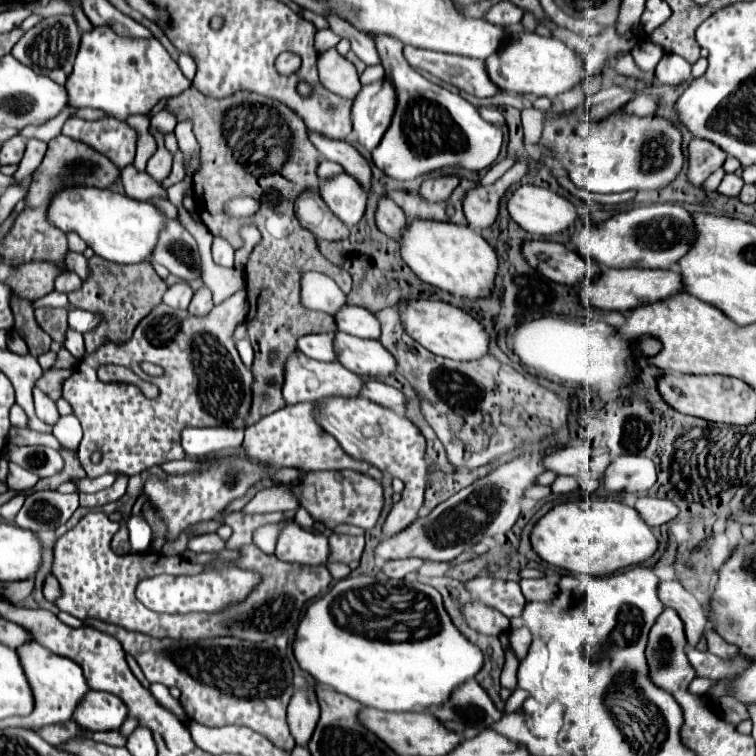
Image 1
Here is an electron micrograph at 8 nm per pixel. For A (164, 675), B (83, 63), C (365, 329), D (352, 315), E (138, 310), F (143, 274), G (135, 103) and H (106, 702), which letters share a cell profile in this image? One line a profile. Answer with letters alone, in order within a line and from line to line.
A
B G
C D
E F
H

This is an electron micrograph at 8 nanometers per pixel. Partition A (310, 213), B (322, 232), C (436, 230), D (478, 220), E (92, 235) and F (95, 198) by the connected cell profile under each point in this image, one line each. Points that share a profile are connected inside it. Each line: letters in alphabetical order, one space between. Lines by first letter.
A B
C
D
E F

